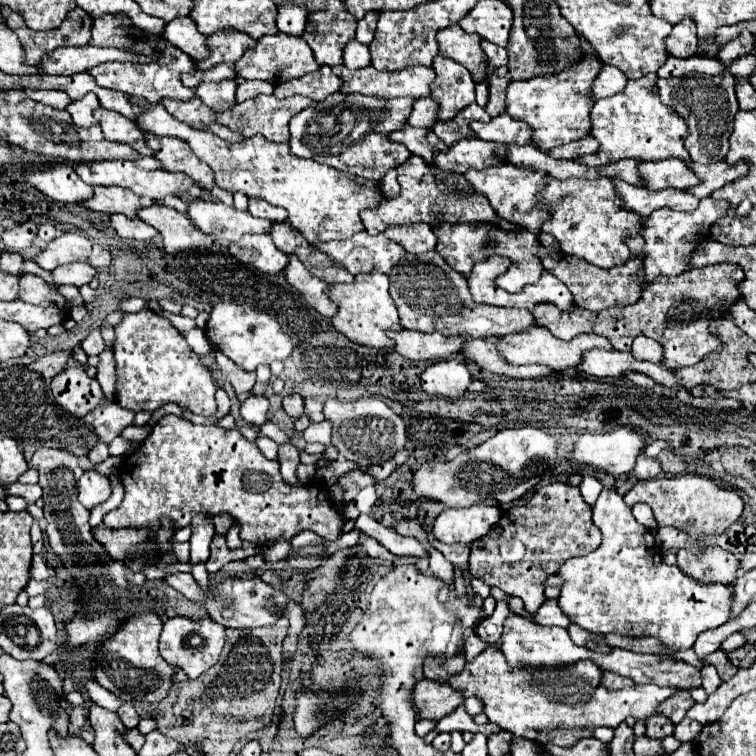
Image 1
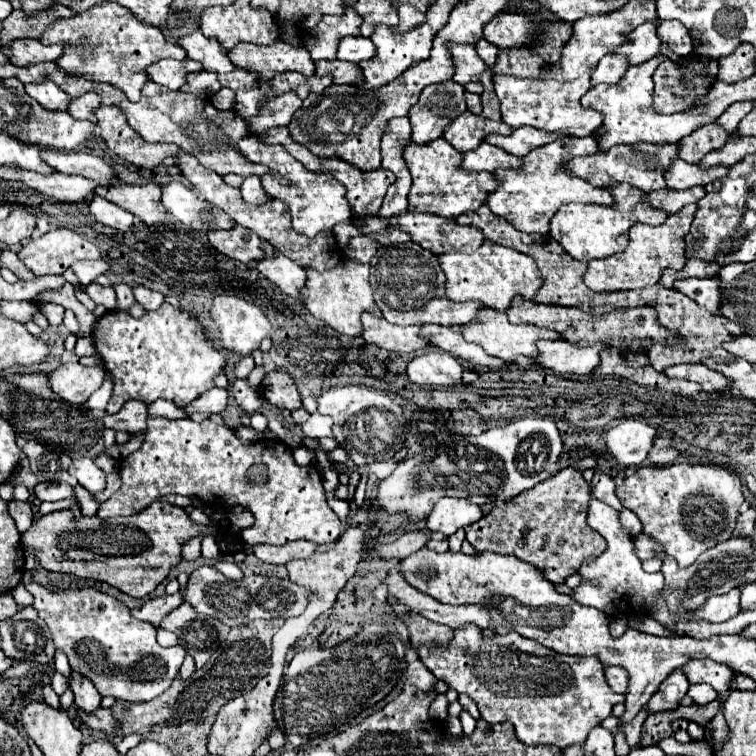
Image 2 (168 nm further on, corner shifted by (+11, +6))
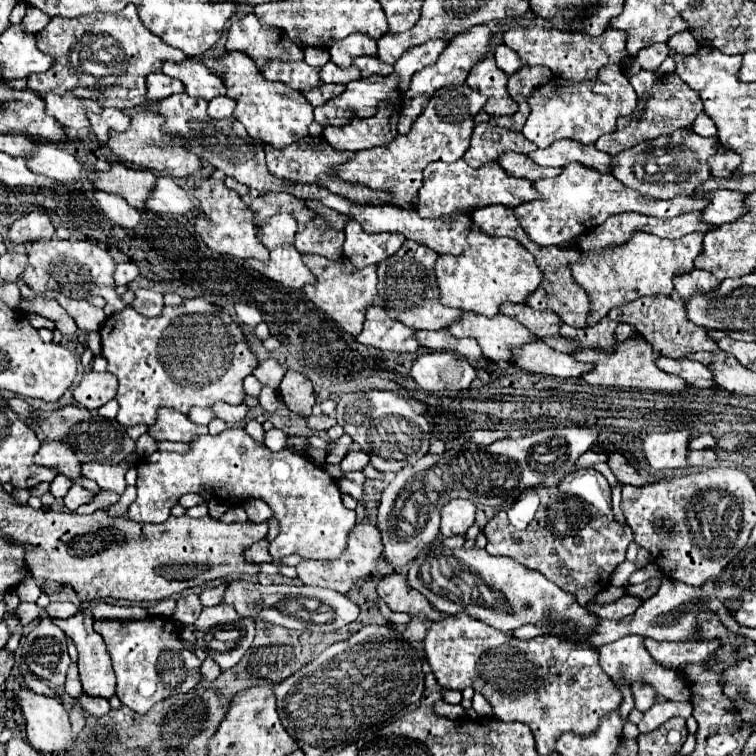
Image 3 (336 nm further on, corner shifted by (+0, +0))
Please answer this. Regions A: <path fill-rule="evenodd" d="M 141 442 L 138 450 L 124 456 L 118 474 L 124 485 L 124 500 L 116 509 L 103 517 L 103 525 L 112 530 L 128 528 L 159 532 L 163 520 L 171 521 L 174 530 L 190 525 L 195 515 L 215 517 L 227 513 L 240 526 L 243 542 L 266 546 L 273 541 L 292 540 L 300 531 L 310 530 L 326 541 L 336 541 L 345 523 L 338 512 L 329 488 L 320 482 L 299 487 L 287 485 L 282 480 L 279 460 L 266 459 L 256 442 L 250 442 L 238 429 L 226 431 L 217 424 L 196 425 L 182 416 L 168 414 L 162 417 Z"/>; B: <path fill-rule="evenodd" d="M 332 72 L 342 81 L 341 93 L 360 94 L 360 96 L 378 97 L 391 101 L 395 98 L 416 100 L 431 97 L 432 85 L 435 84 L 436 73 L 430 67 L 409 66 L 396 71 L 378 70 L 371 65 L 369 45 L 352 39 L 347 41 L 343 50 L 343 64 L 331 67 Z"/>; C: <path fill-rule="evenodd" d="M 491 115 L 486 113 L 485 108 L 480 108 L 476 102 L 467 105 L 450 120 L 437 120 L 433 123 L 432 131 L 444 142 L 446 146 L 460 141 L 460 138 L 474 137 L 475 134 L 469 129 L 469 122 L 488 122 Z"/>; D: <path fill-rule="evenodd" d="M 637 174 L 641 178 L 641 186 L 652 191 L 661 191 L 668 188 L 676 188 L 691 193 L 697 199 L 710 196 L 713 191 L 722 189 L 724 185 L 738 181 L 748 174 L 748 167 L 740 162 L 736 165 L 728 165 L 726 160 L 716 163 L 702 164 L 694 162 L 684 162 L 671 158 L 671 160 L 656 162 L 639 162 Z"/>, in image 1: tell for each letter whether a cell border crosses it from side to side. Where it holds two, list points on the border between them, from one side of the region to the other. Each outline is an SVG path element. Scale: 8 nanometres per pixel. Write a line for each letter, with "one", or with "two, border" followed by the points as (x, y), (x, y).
A: one
B: two, border (343, 63), (350, 69), (361, 68), (370, 64)
C: one
D: two, border (687, 162), (686, 166), (696, 177), (697, 183), (685, 190)

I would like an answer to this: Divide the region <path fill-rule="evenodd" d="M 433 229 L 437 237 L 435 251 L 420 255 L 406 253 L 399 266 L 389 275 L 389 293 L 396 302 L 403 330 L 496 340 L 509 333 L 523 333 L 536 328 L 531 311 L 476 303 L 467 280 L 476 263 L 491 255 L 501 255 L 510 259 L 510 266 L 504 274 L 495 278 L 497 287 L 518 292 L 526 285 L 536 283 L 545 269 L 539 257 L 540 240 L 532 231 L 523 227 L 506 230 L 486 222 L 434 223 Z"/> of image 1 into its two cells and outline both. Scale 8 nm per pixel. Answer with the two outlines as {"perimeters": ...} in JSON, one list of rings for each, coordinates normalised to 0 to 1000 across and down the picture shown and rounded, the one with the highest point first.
{"perimeters":[[[[643,294],[574,295],[573,303],[578,313],[575,332],[598,356],[614,366],[622,364],[630,348],[646,343],[649,337],[663,337],[675,343],[672,357],[655,368],[655,377],[667,385],[685,386],[696,377],[709,374],[721,357],[713,340],[714,317],[700,303],[684,300],[683,304],[669,304],[660,298]]],[[[578,332],[556,337],[537,335],[528,352],[515,364],[515,372],[515,388],[524,399],[533,437],[656,450],[673,440],[692,440],[710,431],[702,411],[630,401],[620,385],[618,366],[598,356]]]]}

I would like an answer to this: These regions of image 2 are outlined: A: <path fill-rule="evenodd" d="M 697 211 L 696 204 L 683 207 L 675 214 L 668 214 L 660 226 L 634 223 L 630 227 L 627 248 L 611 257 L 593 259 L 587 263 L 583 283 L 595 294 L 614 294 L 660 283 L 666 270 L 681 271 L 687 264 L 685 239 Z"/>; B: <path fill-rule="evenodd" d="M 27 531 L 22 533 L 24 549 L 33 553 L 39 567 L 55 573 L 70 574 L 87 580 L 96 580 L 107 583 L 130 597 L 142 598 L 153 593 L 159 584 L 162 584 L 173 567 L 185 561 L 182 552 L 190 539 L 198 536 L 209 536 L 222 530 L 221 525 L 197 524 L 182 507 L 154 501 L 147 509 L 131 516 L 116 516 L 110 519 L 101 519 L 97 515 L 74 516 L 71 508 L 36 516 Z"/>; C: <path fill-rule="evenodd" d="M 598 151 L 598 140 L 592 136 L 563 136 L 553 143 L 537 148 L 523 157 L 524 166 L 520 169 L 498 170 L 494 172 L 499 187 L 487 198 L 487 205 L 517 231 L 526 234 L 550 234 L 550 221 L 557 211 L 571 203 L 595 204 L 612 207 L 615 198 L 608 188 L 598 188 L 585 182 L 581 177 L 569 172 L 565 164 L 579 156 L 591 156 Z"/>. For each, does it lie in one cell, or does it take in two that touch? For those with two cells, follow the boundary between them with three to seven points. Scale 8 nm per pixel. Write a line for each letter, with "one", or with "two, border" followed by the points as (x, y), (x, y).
A: one
B: one
C: one

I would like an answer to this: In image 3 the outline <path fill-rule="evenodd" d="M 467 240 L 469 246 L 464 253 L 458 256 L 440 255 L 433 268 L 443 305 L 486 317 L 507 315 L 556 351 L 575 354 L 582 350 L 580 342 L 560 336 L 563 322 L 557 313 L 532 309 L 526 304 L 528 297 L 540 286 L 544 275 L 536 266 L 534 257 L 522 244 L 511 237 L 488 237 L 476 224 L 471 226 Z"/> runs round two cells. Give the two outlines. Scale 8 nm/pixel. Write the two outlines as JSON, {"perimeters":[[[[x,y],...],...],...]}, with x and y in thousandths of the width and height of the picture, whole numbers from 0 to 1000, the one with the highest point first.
{"perimeters":[[[[626,296],[619,310],[619,329],[599,339],[582,337],[573,360],[578,366],[582,399],[612,413],[627,413],[643,419],[660,415],[667,401],[696,402],[720,369],[702,335],[676,313],[646,313]]],[[[667,401],[661,405],[660,415],[671,417],[683,426],[688,426],[700,435],[700,439],[706,440],[713,450],[720,451],[735,464],[761,468],[771,460],[767,452],[741,444],[741,431],[745,426],[737,414],[704,409],[697,402]]]]}

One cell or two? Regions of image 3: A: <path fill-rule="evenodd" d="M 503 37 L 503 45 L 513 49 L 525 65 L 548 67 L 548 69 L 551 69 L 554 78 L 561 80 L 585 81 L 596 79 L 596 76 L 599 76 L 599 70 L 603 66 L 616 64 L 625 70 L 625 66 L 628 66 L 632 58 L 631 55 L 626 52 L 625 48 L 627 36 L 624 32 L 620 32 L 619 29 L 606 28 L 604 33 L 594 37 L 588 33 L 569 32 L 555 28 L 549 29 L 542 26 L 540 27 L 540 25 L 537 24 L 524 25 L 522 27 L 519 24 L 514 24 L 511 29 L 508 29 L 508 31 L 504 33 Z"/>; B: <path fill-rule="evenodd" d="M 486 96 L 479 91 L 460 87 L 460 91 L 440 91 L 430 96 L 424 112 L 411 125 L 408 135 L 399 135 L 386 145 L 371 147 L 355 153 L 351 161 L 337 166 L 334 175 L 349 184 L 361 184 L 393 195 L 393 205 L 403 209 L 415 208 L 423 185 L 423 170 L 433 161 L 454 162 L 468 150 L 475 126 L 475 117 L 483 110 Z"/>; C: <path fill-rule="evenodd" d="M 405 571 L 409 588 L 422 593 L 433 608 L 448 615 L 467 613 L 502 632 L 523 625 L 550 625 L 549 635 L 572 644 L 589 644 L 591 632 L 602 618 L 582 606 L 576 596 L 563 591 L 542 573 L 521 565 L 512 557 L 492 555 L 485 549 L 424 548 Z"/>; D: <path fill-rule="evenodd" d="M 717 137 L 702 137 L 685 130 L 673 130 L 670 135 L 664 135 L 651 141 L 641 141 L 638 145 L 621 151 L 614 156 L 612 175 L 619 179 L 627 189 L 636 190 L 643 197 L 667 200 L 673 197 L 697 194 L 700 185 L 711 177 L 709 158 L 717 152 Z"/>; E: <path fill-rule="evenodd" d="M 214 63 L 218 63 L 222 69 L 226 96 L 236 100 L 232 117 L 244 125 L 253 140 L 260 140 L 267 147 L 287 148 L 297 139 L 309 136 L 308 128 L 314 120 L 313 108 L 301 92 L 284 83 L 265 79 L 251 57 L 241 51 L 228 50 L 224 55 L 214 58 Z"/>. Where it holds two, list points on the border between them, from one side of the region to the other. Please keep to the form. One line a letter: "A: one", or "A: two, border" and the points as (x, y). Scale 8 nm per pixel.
A: one
B: one
C: one
D: one
E: one

